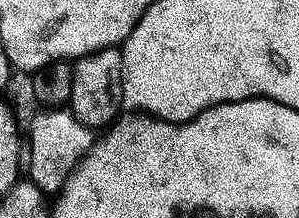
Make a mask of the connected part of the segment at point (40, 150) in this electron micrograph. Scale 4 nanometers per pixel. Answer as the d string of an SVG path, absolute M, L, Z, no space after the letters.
M43 110L31 124L31 144L29 140L29 172L30 183L47 193L48 197L58 197L67 185L69 177L82 164L83 159L91 152L97 136L90 128L69 110Z

